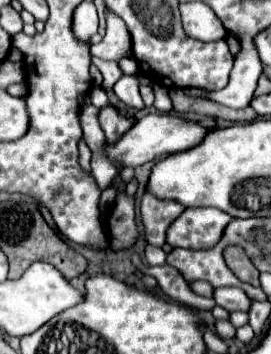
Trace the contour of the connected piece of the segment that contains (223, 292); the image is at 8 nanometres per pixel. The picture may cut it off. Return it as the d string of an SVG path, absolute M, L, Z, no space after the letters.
M236 287L214 289L212 297L214 297L216 305L224 307L226 311L248 311L248 305L250 305L250 297Z

